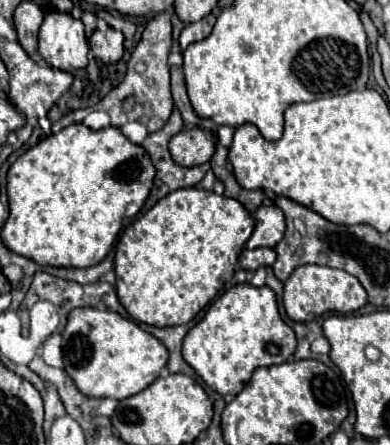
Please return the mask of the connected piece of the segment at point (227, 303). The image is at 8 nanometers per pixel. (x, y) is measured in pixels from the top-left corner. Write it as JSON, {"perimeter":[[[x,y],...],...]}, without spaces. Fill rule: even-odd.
{"perimeter":[[[250,283],[234,285],[218,297],[184,337],[182,355],[186,363],[202,377],[202,381],[220,395],[238,395],[252,377],[252,371],[266,365],[286,363],[296,351],[294,331],[282,321],[276,295],[270,287],[254,287]]]}

